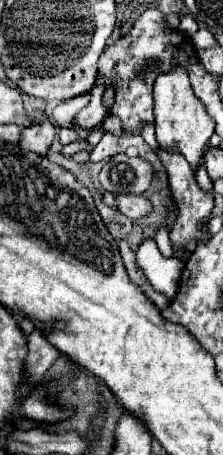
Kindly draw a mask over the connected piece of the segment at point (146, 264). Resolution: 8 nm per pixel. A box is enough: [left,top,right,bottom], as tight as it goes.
[137,239,183,301]

